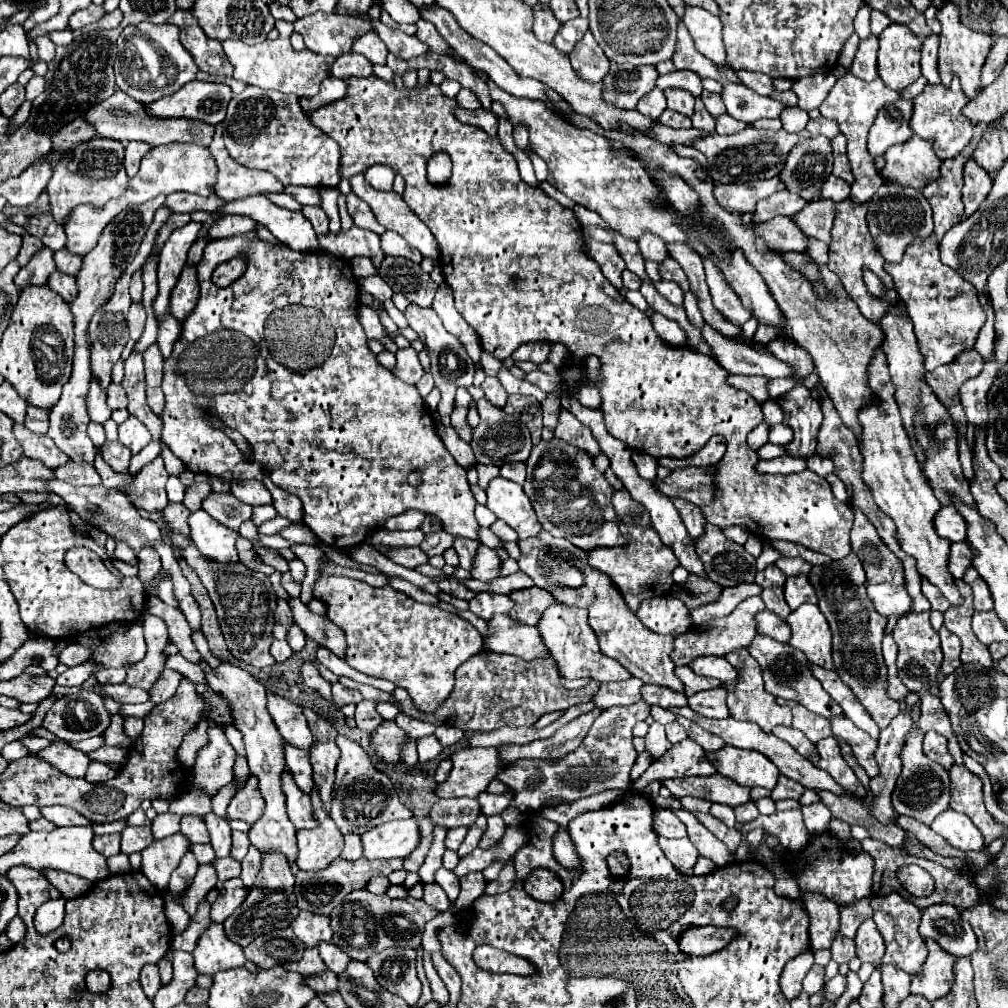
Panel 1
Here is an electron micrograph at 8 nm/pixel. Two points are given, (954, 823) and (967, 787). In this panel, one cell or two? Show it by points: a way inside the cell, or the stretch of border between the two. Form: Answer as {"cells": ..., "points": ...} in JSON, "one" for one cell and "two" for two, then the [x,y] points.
{"cells":"two","points":[[950,807],[956,813],[966,814],[973,821],[973,824],[982,832],[986,845]]}

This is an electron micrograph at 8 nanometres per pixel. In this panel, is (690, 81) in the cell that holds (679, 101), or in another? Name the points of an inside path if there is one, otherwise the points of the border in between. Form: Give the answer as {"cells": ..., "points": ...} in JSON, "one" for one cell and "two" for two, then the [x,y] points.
{"cells":"two","points":[[664,91],[668,91],[670,89],[687,91],[690,95],[693,95],[695,98]]}

